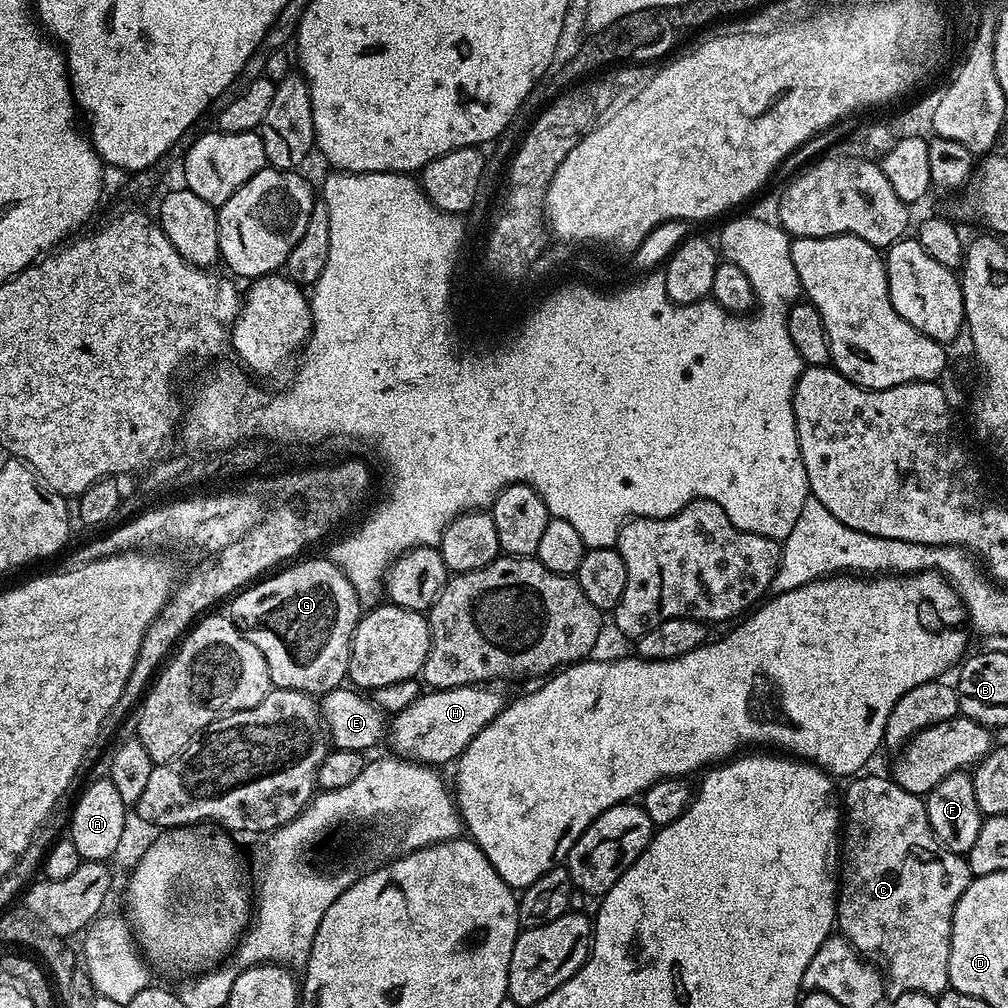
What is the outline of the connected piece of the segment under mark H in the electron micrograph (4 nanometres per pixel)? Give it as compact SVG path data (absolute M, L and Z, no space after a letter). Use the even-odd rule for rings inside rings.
M467 684L457 688L437 688L435 690L424 690L406 710L395 713L391 717L390 727L386 732L387 743L392 743L391 751L405 760L416 760L420 764L451 765L460 759L460 756L474 742L474 738L497 714L504 709L506 697L499 692L499 687L487 684Z

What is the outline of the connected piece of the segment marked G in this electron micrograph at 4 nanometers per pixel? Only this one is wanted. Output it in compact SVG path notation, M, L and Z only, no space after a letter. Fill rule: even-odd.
M331 559L303 560L236 592L230 600L230 619L250 643L258 646L262 658L266 658L275 687L323 694L345 683L350 662L350 642L362 615L362 601L346 574Z

